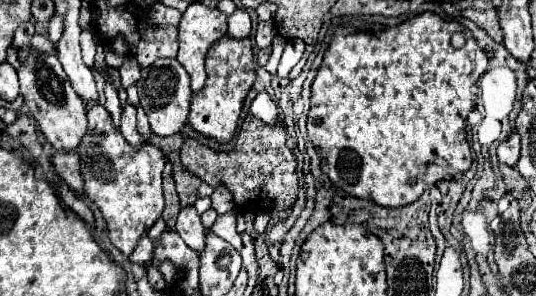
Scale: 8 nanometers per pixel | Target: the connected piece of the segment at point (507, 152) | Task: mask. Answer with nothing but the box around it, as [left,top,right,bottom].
[498,133,520,167]

